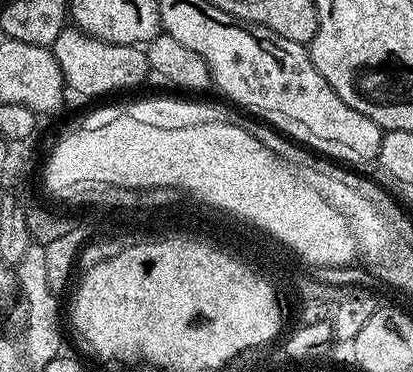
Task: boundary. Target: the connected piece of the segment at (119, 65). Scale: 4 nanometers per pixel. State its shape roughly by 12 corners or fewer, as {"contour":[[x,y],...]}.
{"contour":[[66,27],[50,46],[67,88],[88,97],[144,85],[139,44]]}

